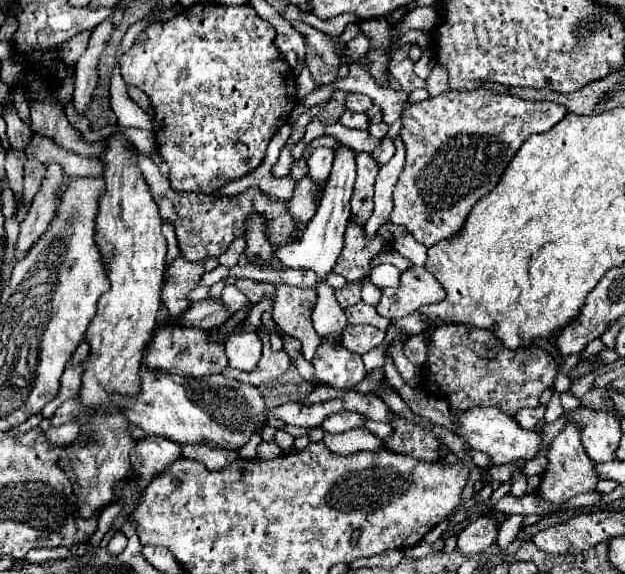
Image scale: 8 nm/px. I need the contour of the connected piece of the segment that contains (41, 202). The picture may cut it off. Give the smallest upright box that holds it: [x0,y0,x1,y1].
[16,163,66,259]

